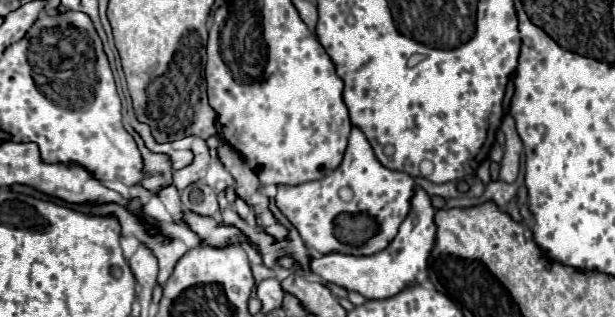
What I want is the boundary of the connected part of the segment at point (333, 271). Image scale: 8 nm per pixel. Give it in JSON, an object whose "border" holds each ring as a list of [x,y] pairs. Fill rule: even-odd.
{"border":[[[422,187],[414,189],[410,213],[398,229],[398,235],[380,253],[372,257],[356,257],[344,253],[326,253],[310,259],[310,271],[320,275],[324,281],[340,285],[348,291],[358,291],[366,299],[388,299],[400,293],[406,285],[414,285],[412,281],[426,281],[428,279],[428,255],[434,245],[434,207],[430,203],[428,193]]]}

